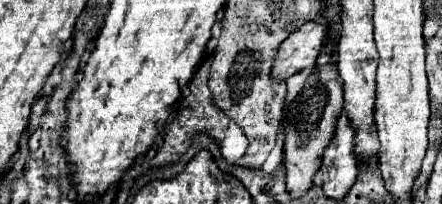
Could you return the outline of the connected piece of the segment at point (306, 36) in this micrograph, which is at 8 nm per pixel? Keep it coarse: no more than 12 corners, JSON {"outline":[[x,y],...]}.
{"outline":[[310,21],[278,49],[278,81],[312,67],[328,25]]}

